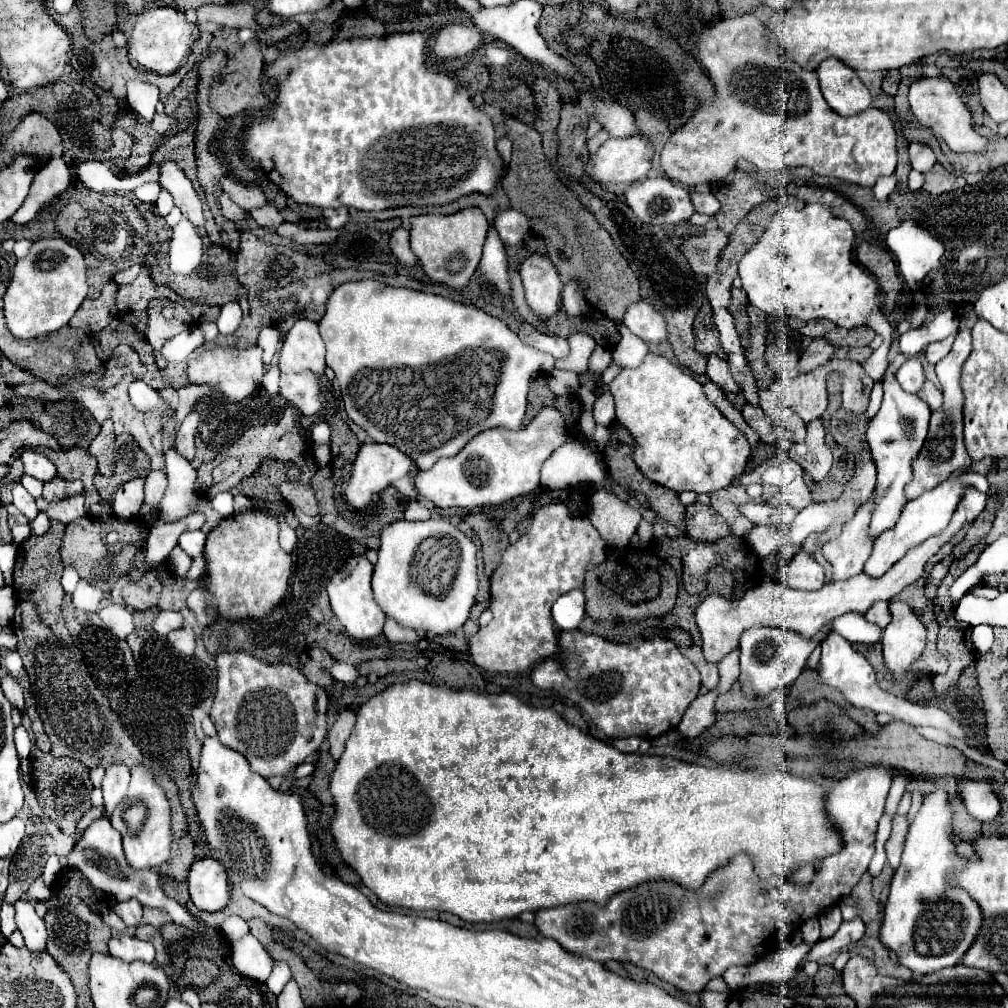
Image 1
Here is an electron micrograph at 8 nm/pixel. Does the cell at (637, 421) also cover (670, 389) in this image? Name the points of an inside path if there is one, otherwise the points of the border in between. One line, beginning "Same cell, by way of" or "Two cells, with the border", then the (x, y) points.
Same cell, by way of (668, 414)

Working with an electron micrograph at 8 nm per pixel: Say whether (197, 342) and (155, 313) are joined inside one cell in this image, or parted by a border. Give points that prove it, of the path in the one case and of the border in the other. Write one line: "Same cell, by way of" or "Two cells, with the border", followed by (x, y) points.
Two cells, with the border (169, 363), (161, 355), (164, 344), (174, 336), (189, 330), (194, 324)

